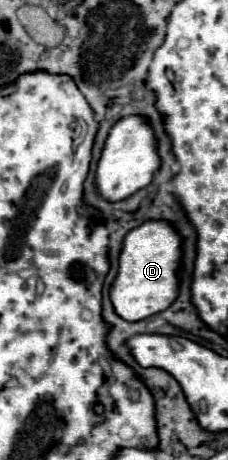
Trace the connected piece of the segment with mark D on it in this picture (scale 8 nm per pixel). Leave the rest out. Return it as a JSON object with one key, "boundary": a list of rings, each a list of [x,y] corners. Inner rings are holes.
{"boundary":[[[164,219],[144,221],[124,237],[118,275],[110,287],[110,299],[122,319],[140,321],[152,317],[176,301],[180,287],[180,243],[180,233]]]}

